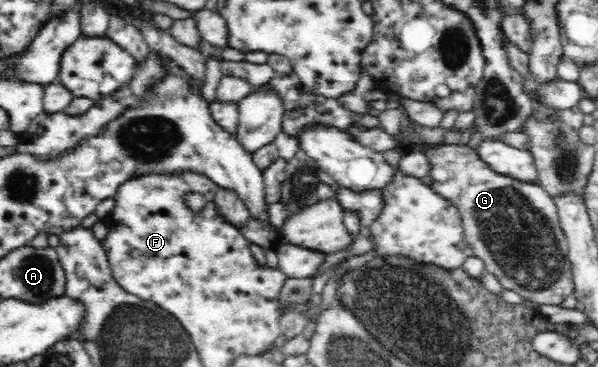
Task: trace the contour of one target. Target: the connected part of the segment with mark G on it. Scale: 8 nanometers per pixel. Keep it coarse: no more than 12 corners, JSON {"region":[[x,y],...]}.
{"region":[[468,145],[426,154],[474,256],[537,307],[575,284],[556,199]]}

